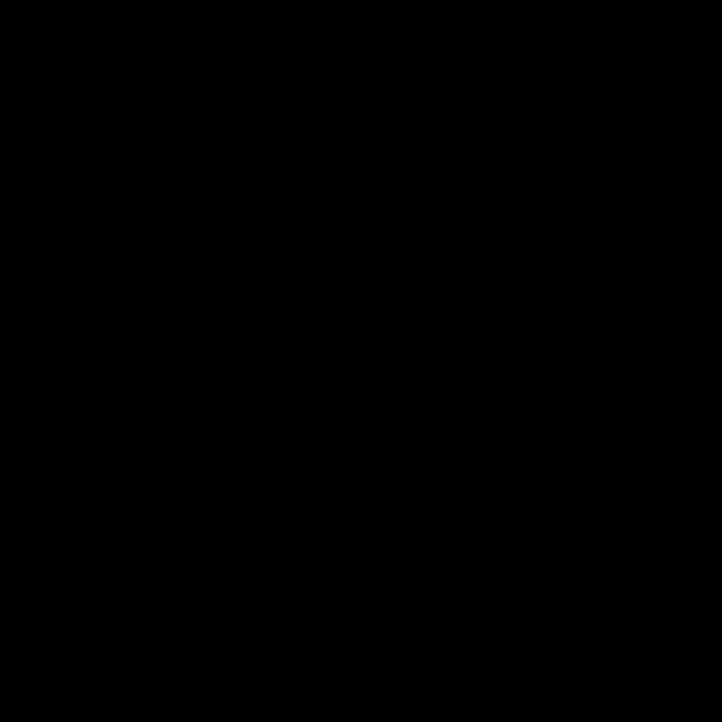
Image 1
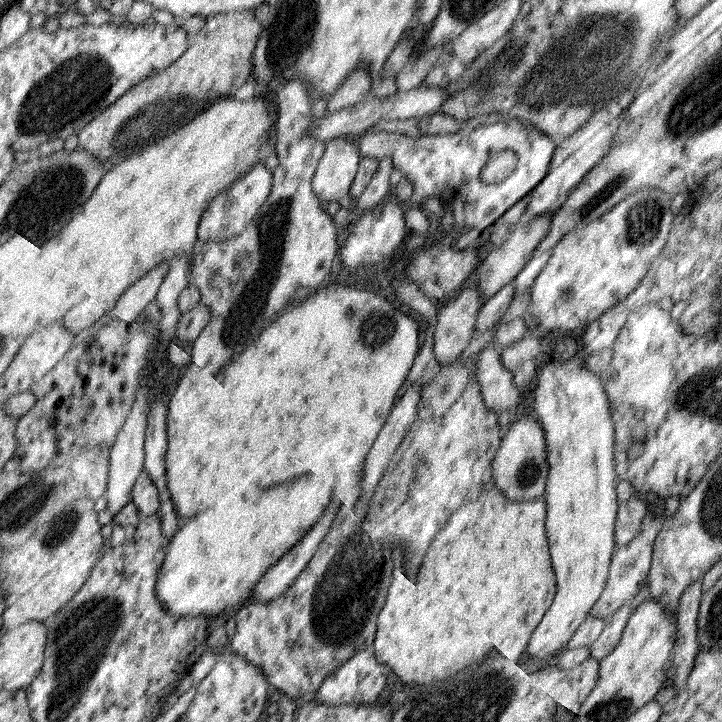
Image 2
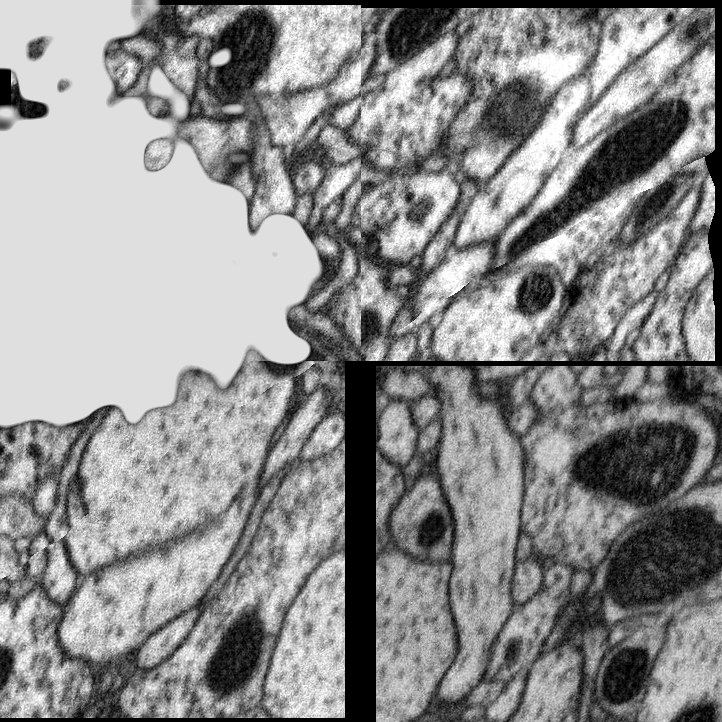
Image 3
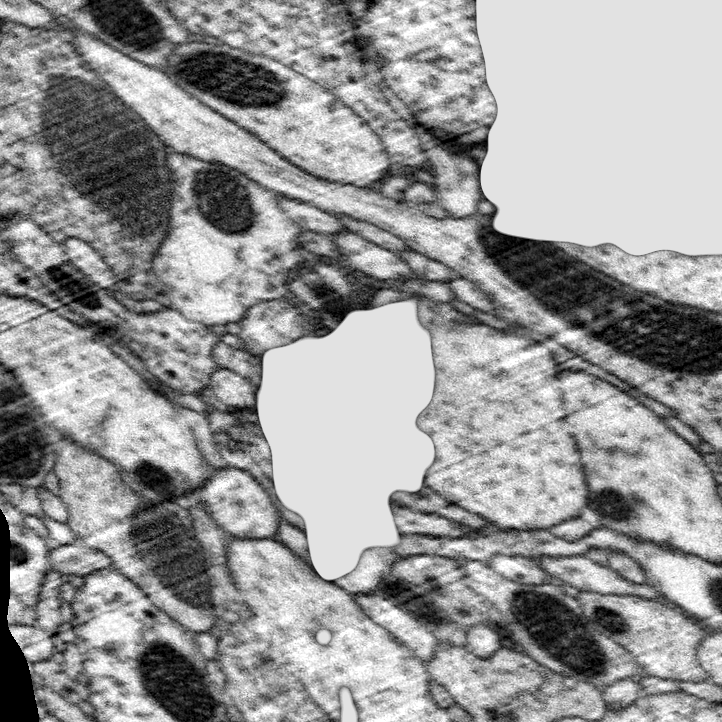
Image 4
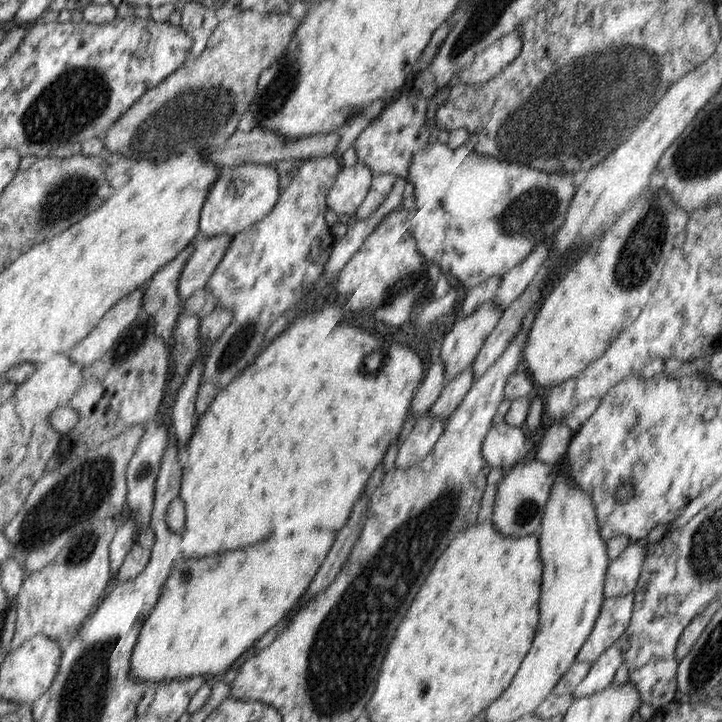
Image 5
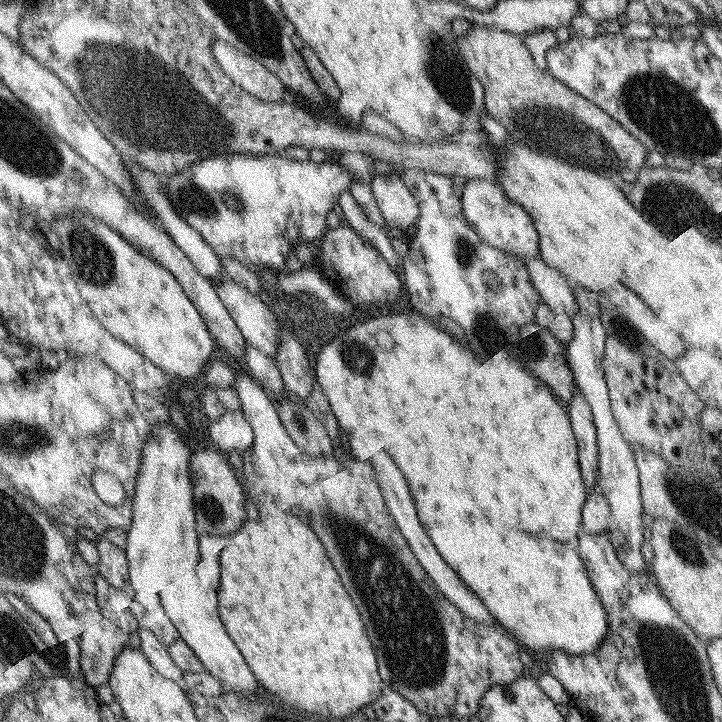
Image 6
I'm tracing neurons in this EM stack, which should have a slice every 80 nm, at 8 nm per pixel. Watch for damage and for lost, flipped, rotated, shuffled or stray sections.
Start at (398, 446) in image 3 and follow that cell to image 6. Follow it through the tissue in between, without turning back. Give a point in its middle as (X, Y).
(235, 433)

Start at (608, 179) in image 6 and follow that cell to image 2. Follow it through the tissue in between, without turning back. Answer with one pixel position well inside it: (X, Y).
(144, 213)

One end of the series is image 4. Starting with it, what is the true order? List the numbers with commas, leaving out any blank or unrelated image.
4, 5, 6, 2, 3

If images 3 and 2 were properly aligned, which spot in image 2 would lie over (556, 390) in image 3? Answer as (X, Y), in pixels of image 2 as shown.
(644, 329)

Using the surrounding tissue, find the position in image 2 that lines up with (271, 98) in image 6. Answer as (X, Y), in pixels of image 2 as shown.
(459, 63)

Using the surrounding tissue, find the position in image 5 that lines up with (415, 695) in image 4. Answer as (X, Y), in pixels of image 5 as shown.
(29, 344)

